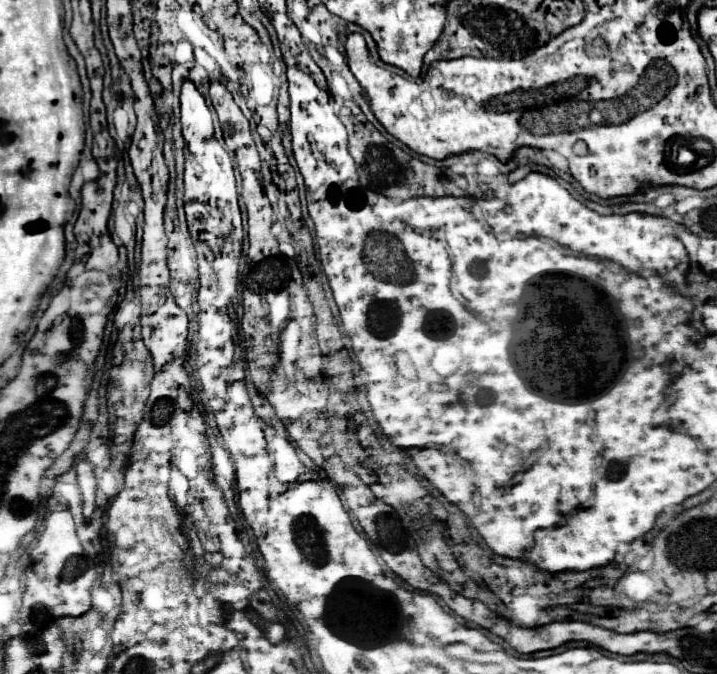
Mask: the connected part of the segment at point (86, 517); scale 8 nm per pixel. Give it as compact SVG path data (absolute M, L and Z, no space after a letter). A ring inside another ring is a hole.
M79 461L75 465L79 487L83 491L83 521L89 523L91 515L95 511L95 475L93 469L87 465L87 461Z

